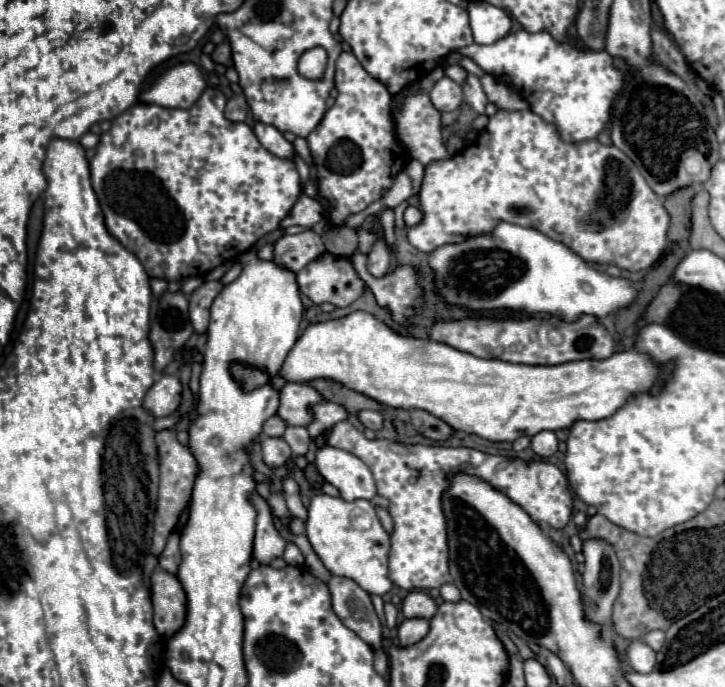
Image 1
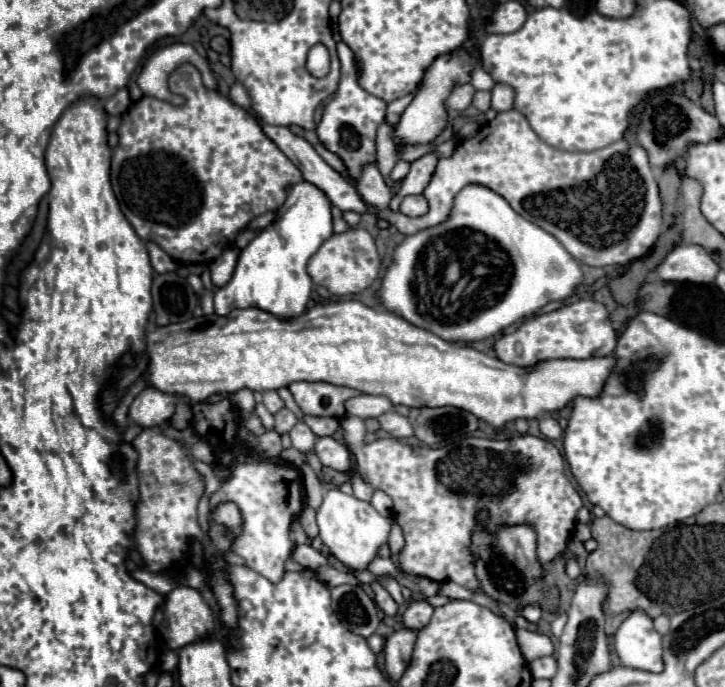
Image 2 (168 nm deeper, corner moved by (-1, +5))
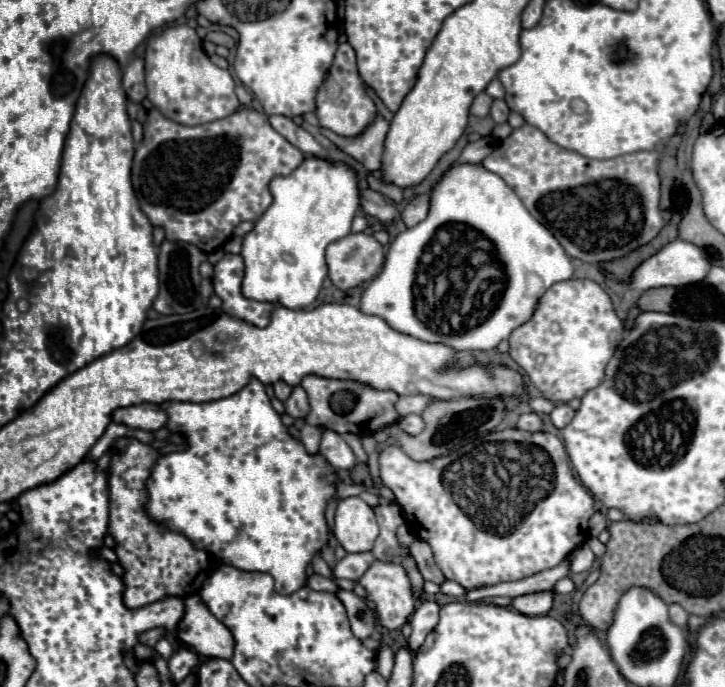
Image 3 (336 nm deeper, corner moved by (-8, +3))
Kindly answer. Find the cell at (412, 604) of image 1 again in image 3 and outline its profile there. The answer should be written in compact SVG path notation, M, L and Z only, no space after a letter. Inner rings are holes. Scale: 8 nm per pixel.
M424 601L412 615L410 625L412 625L412 635L408 639L408 647L412 653L418 651L418 647L422 645L422 641L426 639L426 635L436 627L438 623L438 611L440 607L434 601Z

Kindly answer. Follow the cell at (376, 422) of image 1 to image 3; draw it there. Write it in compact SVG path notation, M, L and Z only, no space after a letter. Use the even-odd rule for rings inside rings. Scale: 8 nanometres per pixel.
M406 415L398 425L410 435L418 435L424 429L424 421L420 415Z

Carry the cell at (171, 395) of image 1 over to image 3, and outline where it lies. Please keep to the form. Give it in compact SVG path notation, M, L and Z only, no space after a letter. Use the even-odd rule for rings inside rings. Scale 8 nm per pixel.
M140 403L130 407L118 407L112 413L112 421L126 425L130 429L142 429L142 431L156 431L166 423L166 413L152 403Z

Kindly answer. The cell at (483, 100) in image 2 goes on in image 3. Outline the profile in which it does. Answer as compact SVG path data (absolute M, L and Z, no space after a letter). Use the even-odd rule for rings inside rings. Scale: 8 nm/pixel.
M496 99L496 101L492 103L490 117L494 119L494 123L506 123L506 121L508 121L508 113L510 113L510 109L508 109L508 105L506 105L502 99Z

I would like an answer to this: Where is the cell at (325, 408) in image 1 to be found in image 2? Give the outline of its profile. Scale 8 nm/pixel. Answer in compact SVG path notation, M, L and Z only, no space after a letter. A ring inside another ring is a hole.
M357 395L345 403L345 411L349 415L367 419L367 417L379 417L393 409L393 403L385 397L373 397L373 395Z

